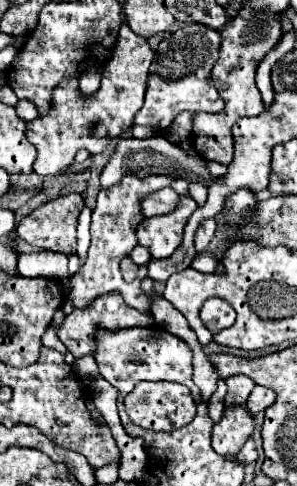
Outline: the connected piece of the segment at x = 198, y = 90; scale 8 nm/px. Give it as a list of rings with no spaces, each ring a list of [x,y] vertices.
[[[183,24],[167,38],[161,40],[155,50],[155,58],[149,70],[149,82],[145,92],[145,104],[135,116],[135,124],[143,124],[155,130],[155,134],[165,134],[171,128],[177,114],[183,110],[193,112],[221,112],[223,100],[211,82],[211,68],[219,60],[221,32],[211,30],[203,24]]]

